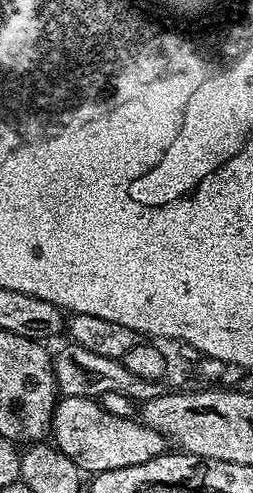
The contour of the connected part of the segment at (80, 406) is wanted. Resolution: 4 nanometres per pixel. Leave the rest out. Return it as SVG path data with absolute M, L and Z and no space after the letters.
M70 395L60 398L53 409L51 439L85 473L143 465L167 451L166 439L142 421L127 415L115 417L115 413L107 413L107 409L103 409L96 399Z

